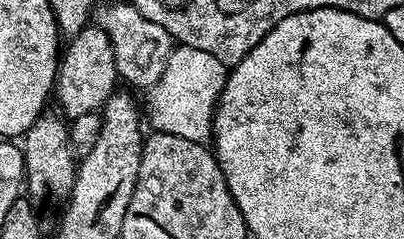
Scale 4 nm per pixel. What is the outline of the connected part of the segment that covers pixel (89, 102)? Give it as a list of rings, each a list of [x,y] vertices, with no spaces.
[[[88,24],[65,45],[59,68],[57,70],[57,97],[59,93],[59,105],[63,108],[62,116],[67,119],[84,117],[90,113],[98,114],[104,103],[116,92],[115,81],[120,80],[115,62],[113,43],[105,31],[101,31],[98,25]]]

